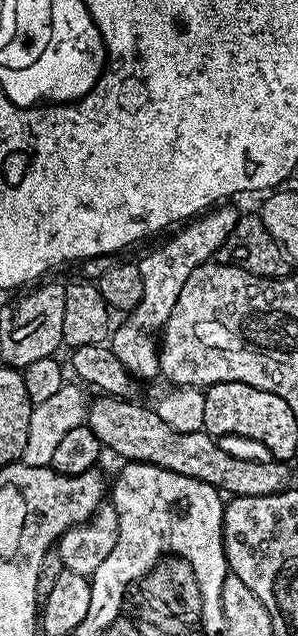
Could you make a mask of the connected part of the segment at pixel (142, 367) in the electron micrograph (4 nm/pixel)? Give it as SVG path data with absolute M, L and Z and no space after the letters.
M218 205L205 213L189 220L171 239L163 241L159 247L154 247L143 259L137 260L140 277L144 277L144 297L140 297L140 305L129 312L126 324L115 330L112 335L112 348L134 379L158 379L158 348L155 336L161 332L168 321L172 309L176 309L176 301L180 297L180 289L184 289L184 281L192 277L192 269L211 262L217 256L220 245L228 241L228 233L236 229L239 208Z

